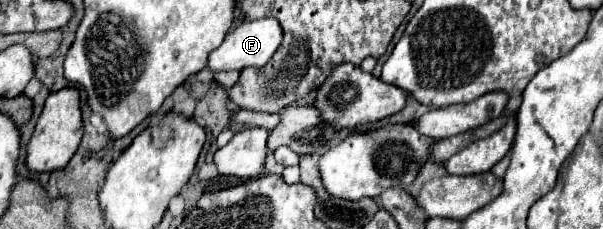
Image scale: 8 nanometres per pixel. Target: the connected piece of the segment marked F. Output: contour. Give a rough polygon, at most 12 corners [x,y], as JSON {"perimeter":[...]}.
{"perimeter":[[276,18],[244,20],[208,68],[264,66],[282,42]]}

